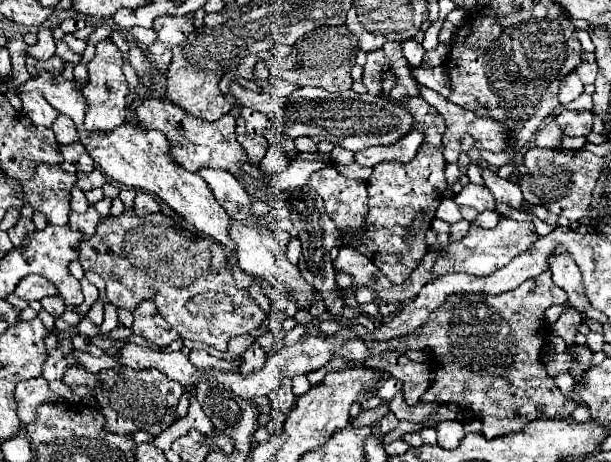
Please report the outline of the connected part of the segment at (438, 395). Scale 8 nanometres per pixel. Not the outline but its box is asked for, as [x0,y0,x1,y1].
[403,272,577,424]

